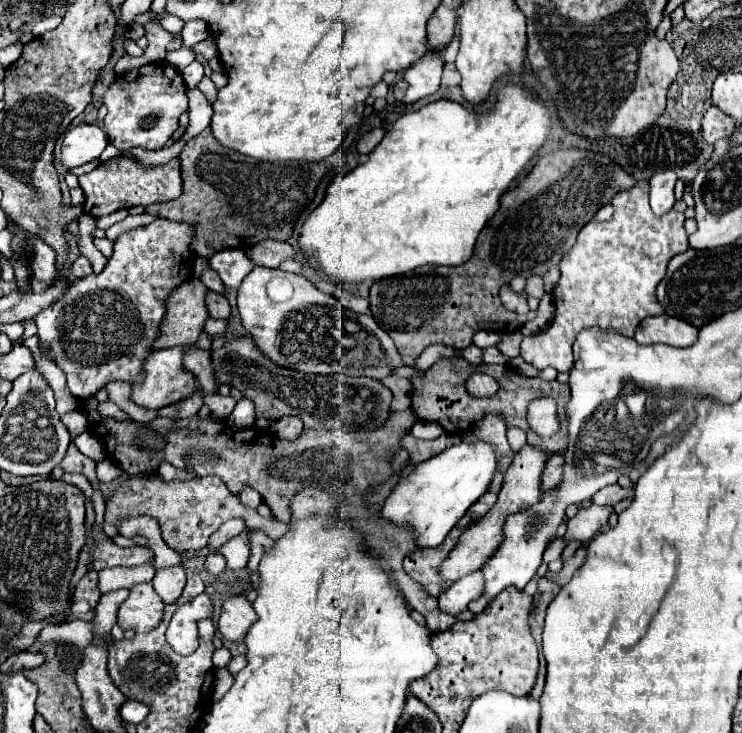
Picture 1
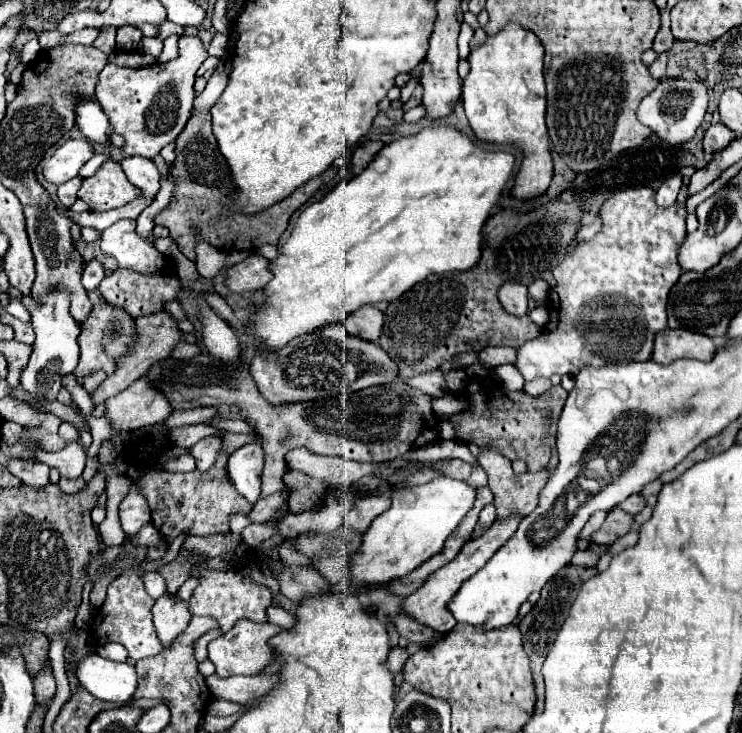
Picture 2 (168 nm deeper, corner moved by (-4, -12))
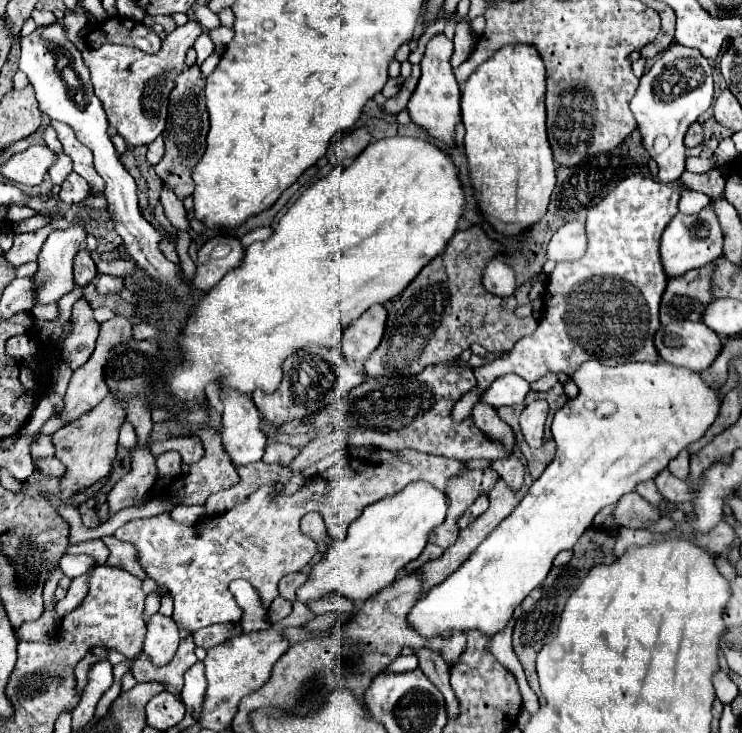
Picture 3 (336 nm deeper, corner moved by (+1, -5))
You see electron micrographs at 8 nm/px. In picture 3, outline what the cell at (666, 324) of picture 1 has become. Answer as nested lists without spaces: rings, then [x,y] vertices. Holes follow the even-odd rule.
[[[692,321],[660,327],[654,335],[654,345],[662,361],[696,371],[708,369],[722,349],[720,337],[710,327]]]

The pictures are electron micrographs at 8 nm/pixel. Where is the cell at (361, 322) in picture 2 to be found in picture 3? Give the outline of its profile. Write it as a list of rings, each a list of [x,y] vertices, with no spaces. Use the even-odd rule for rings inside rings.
[[[372,305],[344,331],[342,353],[346,361],[364,361],[382,341],[386,325],[386,307]]]

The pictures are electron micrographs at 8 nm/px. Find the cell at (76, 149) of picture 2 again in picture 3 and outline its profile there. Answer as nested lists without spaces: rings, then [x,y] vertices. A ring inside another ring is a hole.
[[[32,145],[4,163],[2,175],[24,185],[40,185],[56,159],[58,155],[48,145]]]

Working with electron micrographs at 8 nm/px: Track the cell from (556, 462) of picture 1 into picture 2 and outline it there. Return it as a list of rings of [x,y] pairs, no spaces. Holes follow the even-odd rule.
[[[479,446],[479,464],[483,466],[483,470],[487,472],[489,476],[489,488],[493,492],[493,504],[495,504],[495,510],[497,510],[497,522],[503,522],[507,520],[509,516],[527,516],[535,510],[535,504],[539,500],[539,492],[543,490],[543,486],[547,484],[549,480],[549,472],[541,470],[541,472],[527,472],[527,474],[521,474],[517,476],[511,468],[511,460],[505,458],[497,448],[493,446]]]

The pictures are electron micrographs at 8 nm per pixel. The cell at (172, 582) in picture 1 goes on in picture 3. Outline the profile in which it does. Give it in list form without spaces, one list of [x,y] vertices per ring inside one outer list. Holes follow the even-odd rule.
[[[154,613],[148,619],[148,633],[146,633],[146,645],[144,651],[148,653],[150,661],[156,665],[166,665],[180,643],[180,631],[172,617],[166,617],[162,613]]]

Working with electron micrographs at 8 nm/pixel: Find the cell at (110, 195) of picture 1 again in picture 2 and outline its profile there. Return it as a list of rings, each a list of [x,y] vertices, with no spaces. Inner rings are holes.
[[[113,160],[103,162],[103,166],[93,176],[83,178],[83,184],[77,192],[77,198],[87,202],[89,208],[97,212],[123,206],[139,196],[141,190],[125,178],[125,172]]]

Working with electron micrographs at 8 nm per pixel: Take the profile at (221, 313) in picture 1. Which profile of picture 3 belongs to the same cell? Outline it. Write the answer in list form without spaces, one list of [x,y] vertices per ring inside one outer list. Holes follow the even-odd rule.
[[[104,260],[95,261],[97,271],[99,273],[110,274],[120,278],[125,278],[133,275],[136,264],[132,261],[116,260],[107,262]]]

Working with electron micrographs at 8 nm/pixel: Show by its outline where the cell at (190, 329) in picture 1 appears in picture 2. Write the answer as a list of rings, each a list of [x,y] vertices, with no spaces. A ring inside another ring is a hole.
[[[157,312],[157,314],[147,314],[147,316],[139,316],[135,318],[135,344],[129,352],[125,352],[119,360],[117,360],[117,368],[111,376],[107,376],[99,388],[91,394],[93,404],[103,404],[107,398],[123,392],[127,386],[131,386],[135,380],[139,380],[155,362],[165,360],[171,356],[173,346],[183,340],[181,338],[181,330],[177,328],[177,322],[167,314],[167,312]]]

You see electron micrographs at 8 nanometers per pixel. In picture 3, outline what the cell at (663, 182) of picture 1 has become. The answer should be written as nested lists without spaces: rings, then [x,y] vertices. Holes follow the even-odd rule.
[[[672,45],[662,53],[658,61],[644,73],[640,79],[640,87],[630,101],[630,111],[636,117],[638,129],[644,139],[644,147],[650,157],[658,163],[660,173],[658,179],[662,183],[670,183],[680,179],[686,161],[684,135],[688,127],[712,105],[714,83],[712,83],[712,67],[698,49]]]

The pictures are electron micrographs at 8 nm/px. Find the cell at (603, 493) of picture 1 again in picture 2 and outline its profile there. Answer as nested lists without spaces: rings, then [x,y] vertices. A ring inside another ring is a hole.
[[[635,494],[635,496],[629,496],[623,504],[619,504],[619,508],[623,508],[625,512],[631,512],[631,514],[639,514],[643,508],[647,506],[647,500],[643,498],[643,494]]]

